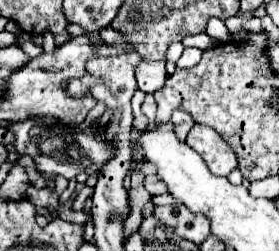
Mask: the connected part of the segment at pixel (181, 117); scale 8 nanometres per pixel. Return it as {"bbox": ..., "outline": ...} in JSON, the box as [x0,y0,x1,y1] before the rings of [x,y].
{"bbox":[171,110,195,142],"outline":[[[175,110],[175,112],[173,112],[173,116],[171,116],[171,122],[175,124],[177,138],[179,138],[181,142],[185,142],[187,132],[189,132],[189,130],[191,130],[191,126],[195,124],[195,122],[193,122],[193,118],[191,118],[191,114],[189,114],[189,112],[185,112],[185,110]]]}

